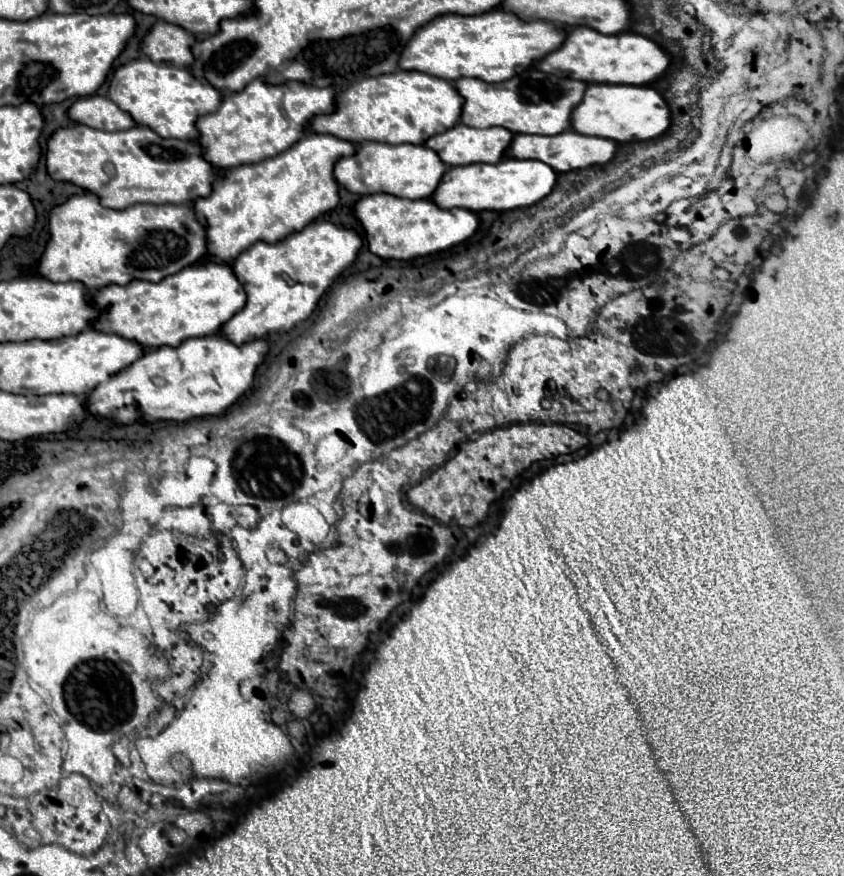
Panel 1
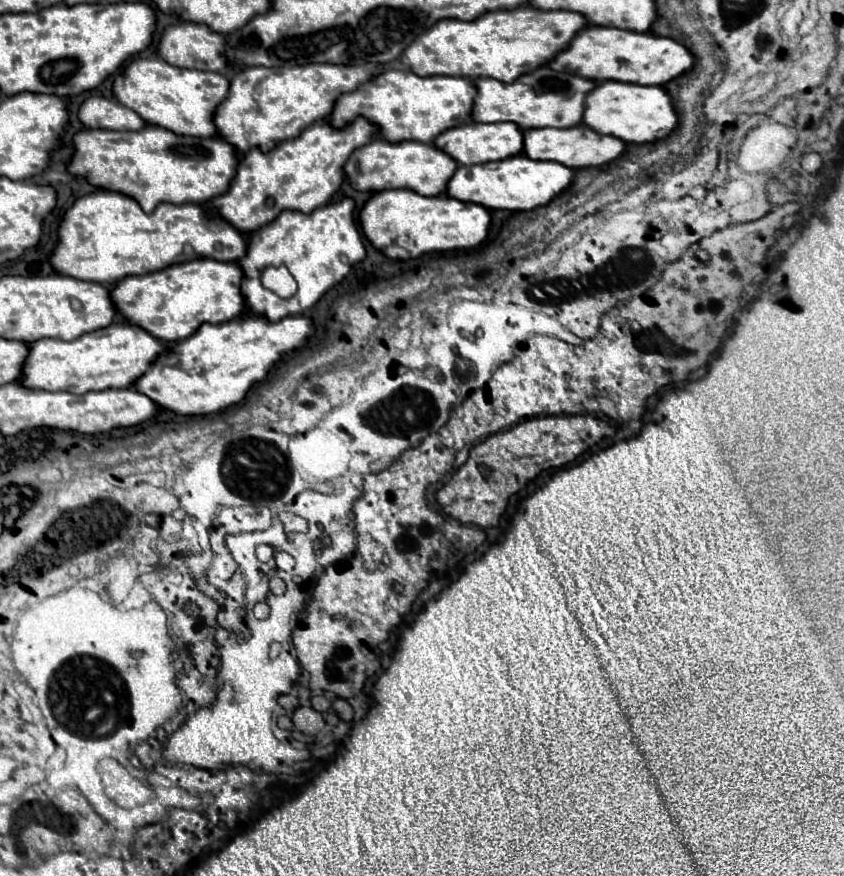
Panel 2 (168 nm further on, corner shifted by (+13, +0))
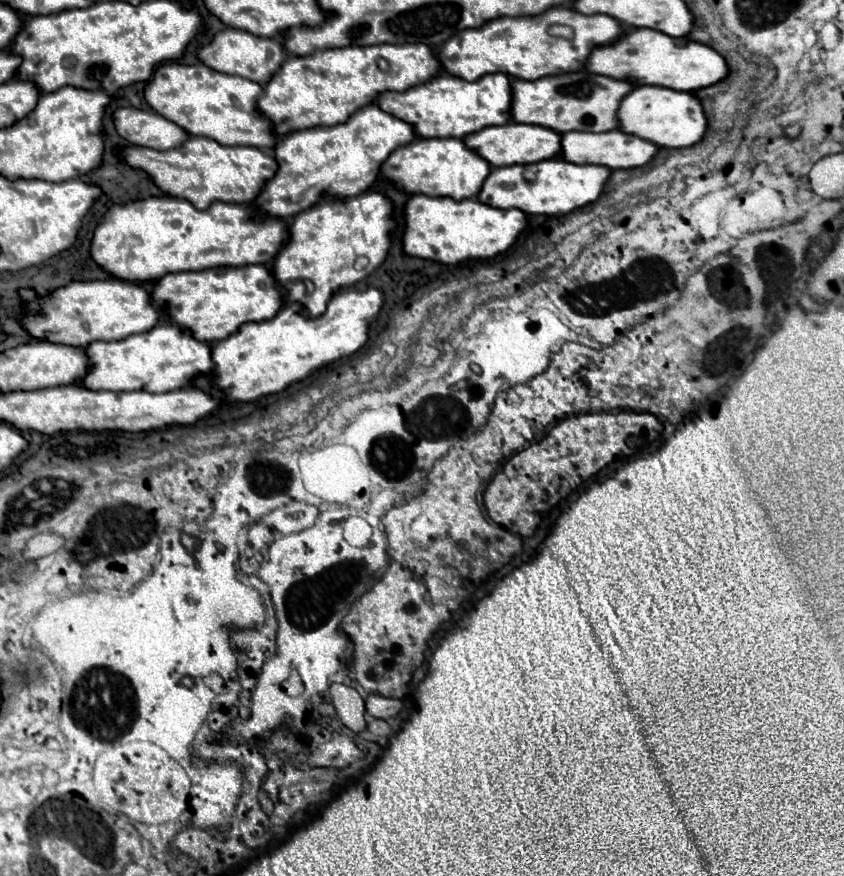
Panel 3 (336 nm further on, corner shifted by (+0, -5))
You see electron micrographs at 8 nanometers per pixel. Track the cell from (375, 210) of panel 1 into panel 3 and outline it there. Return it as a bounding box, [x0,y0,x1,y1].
[403,194,527,264]

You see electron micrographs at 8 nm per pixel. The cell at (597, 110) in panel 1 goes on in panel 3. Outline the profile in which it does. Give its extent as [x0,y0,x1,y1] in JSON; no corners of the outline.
[617,86,707,148]

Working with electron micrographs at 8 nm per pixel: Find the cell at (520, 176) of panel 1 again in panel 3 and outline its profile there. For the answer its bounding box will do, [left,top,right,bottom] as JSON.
[477,158,611,214]

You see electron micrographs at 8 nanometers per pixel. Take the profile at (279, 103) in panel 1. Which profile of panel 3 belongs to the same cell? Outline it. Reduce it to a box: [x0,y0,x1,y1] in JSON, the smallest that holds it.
[257,44,441,136]

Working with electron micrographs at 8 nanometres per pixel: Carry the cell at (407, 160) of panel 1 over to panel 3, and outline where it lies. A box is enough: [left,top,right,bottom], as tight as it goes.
[381,138,491,200]

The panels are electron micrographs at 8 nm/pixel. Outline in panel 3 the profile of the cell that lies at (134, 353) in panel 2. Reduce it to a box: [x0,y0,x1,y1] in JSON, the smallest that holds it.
[81,322,213,392]

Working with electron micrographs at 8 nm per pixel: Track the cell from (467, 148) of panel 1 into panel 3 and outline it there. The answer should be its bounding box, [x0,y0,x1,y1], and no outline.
[463,122,561,166]

